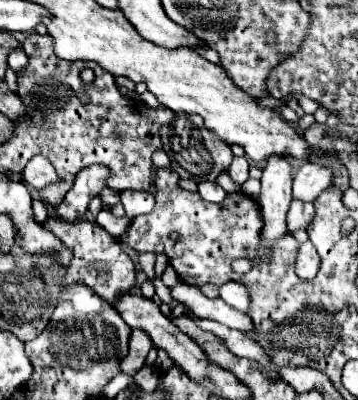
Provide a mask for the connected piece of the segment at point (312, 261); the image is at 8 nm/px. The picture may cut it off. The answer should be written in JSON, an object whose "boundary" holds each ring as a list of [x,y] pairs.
{"boundary":[[[306,241],[298,249],[298,259],[296,259],[296,275],[300,279],[314,279],[320,267],[320,257],[316,253],[316,247]]]}

